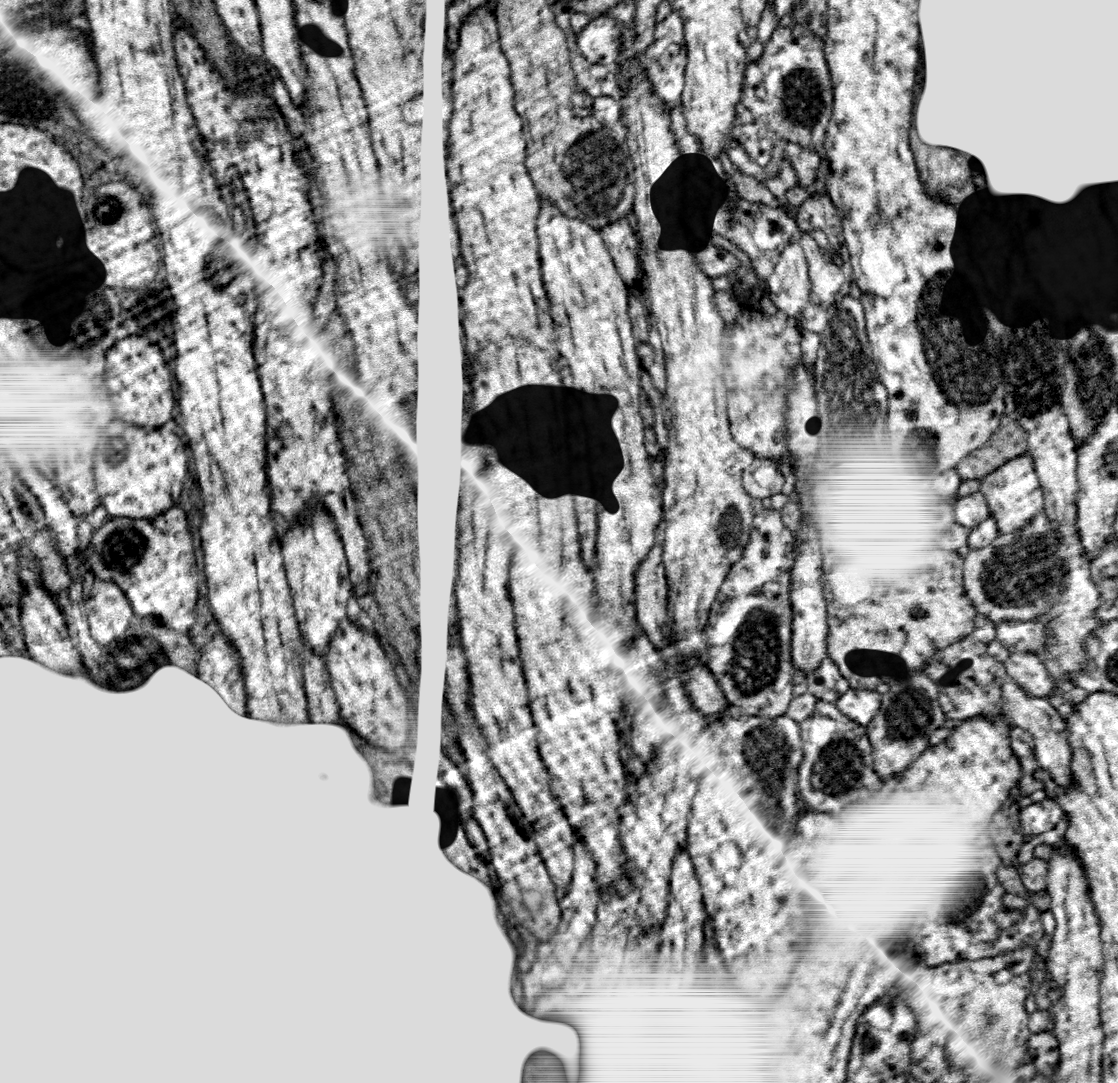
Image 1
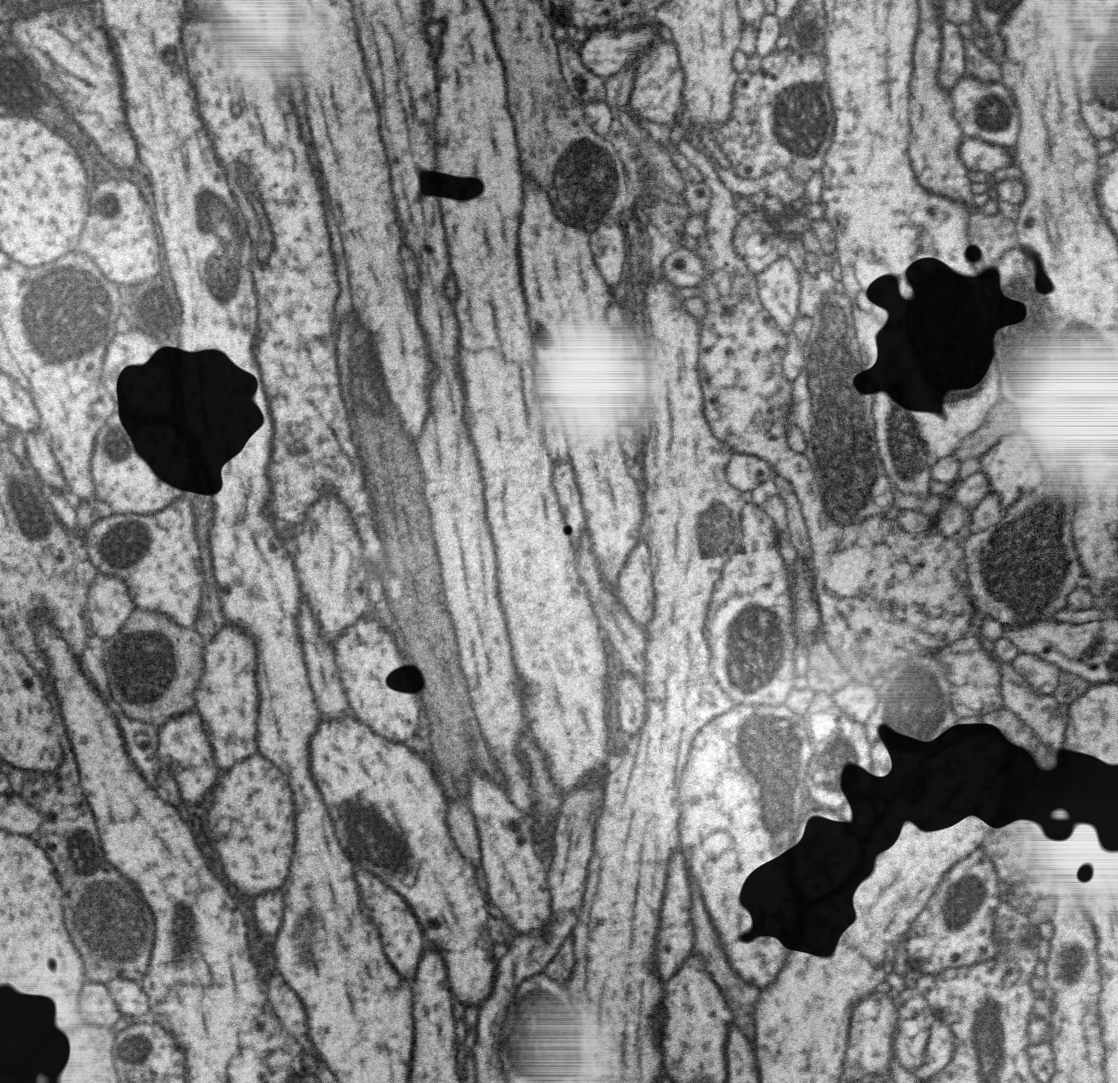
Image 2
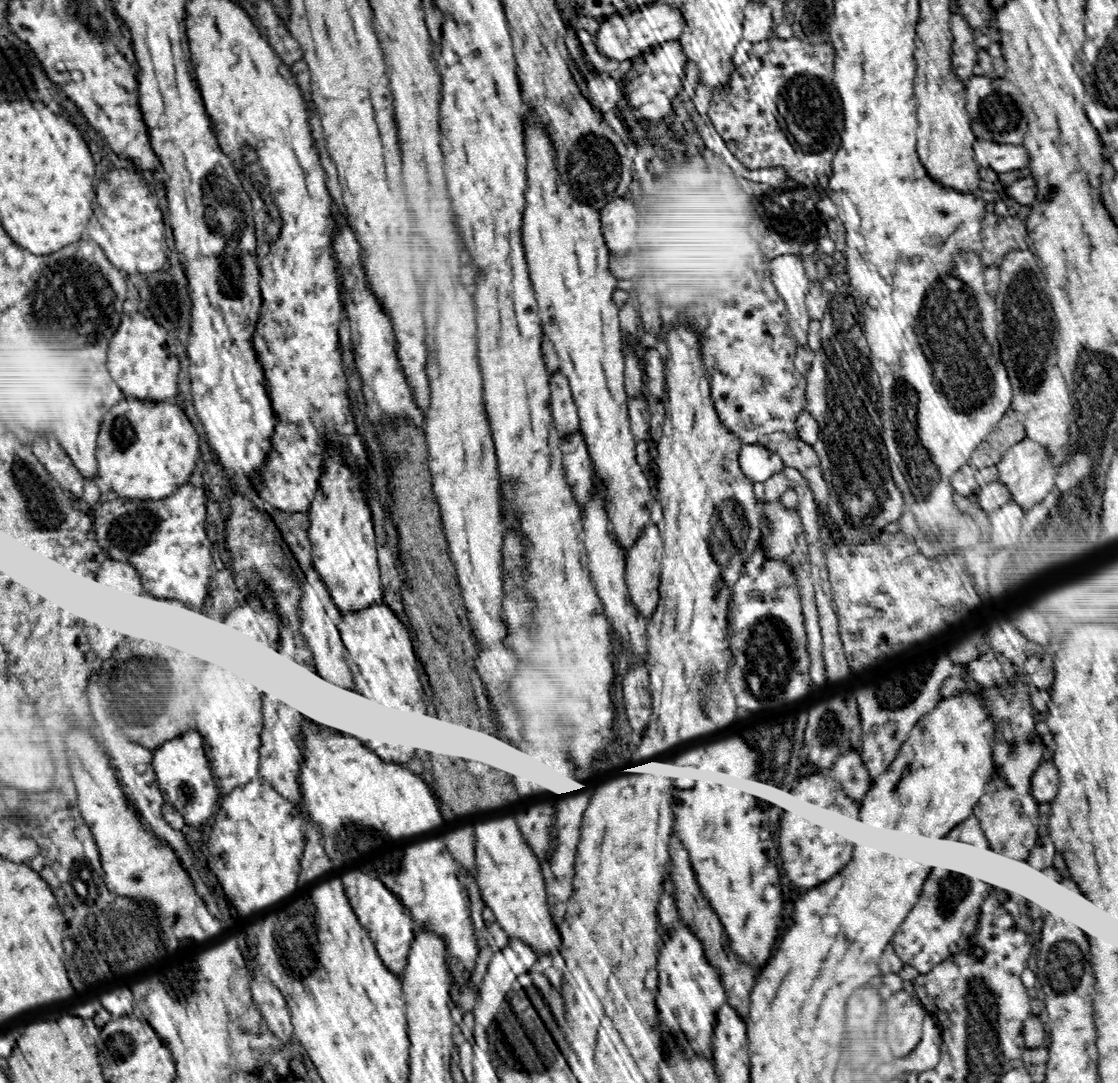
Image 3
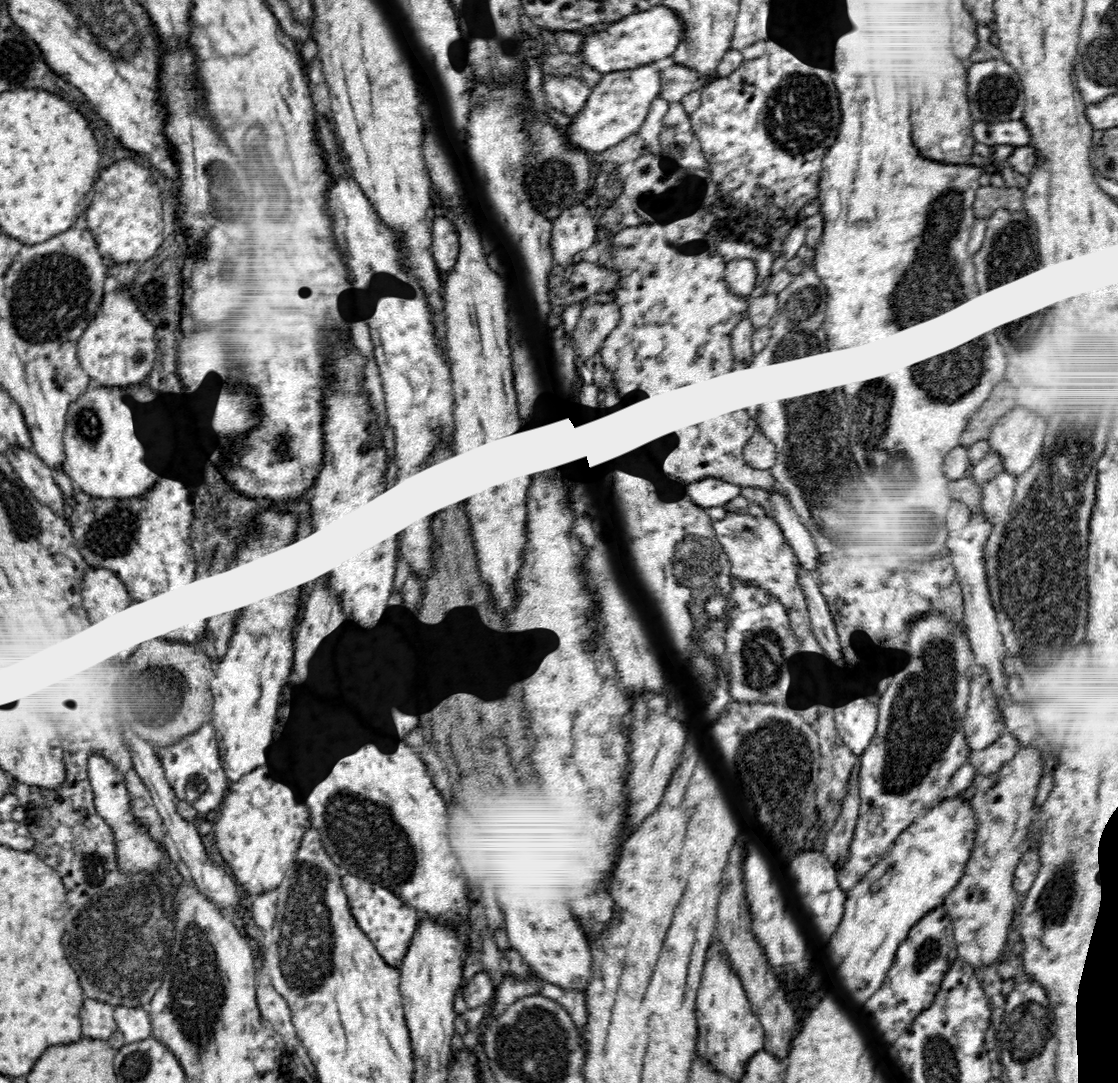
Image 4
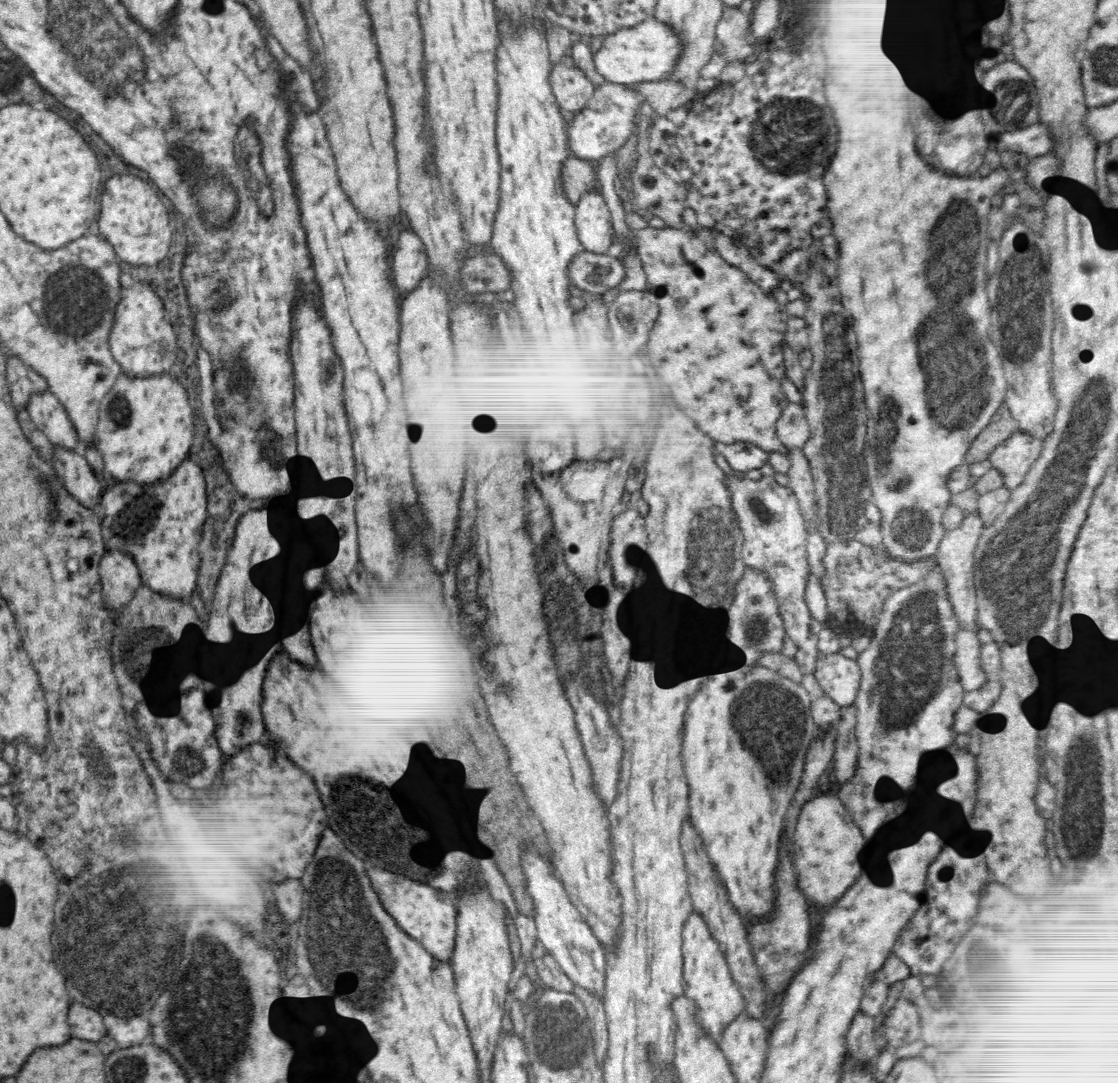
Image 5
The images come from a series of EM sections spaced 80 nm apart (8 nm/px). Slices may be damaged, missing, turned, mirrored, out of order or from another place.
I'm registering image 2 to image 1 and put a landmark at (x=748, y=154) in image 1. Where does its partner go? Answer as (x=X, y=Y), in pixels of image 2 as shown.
(x=743, y=173)

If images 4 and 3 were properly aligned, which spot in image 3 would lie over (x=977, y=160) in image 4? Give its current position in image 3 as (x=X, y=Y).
(x=987, y=184)

